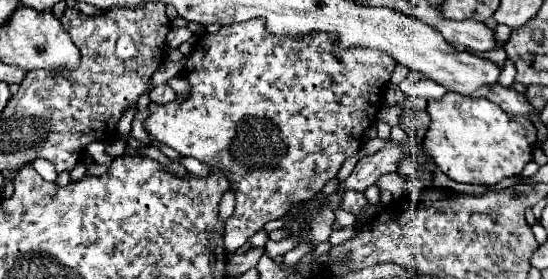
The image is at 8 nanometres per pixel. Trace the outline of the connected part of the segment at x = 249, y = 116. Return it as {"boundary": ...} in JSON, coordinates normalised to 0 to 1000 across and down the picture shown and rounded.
{"boundary":[[[462,72],[462,79],[447,79],[447,86],[432,86],[432,93],[411,93],[400,115],[370,122],[359,143],[352,186],[341,201],[334,258],[345,258],[338,272],[341,294],[345,294],[345,344],[334,351],[334,358],[323,351],[323,358],[305,366],[305,373],[283,373],[283,366],[276,366],[272,373],[272,416],[261,437],[261,452],[265,452],[268,480],[279,502],[286,502],[290,516],[308,523],[308,530],[323,538],[334,559],[359,566],[363,581],[378,588],[389,609],[403,609],[414,631],[422,674],[429,681],[429,760],[425,760],[425,774],[411,803],[407,860],[411,860],[411,896],[418,910],[425,910],[465,832],[473,832],[484,796],[509,789],[513,774],[520,774],[520,760],[538,724],[546,724],[553,710],[568,710],[578,688],[586,688],[586,674],[593,667],[593,652],[604,645],[619,616],[622,588],[662,516],[666,466],[684,437],[688,401],[695,394],[695,373],[699,373],[699,323],[703,323],[703,308],[706,308],[717,251],[721,251],[721,222],[706,194],[699,194],[692,179],[659,179],[659,172],[615,179],[615,172],[608,172],[604,136],[597,122],[564,122],[564,129],[546,136],[546,143],[505,136],[498,122],[487,122],[487,108],[484,108],[484,93],[480,93],[476,72]]]}

